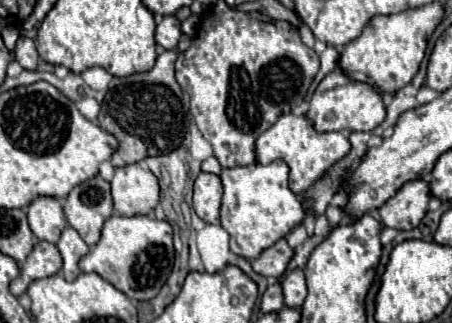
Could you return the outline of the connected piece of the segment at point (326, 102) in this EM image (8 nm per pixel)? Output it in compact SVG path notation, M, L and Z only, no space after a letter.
M334 70L314 90L306 116L312 122L316 132L334 132L334 130L338 130L338 132L340 130L372 132L378 124L382 124L386 110L384 110L380 92L376 92L368 84L346 78L340 70Z

